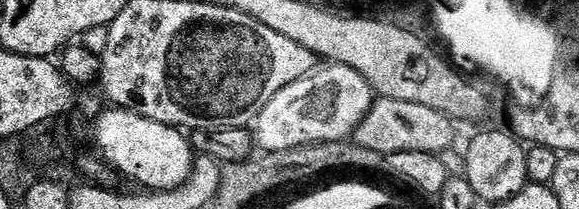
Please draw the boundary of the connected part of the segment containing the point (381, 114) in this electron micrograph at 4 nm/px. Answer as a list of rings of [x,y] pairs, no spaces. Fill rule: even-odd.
[[[377,97],[362,124],[358,124],[354,141],[362,148],[370,148],[370,152],[378,152],[385,156],[404,152],[439,155],[454,146],[455,129],[457,130],[457,127],[452,119],[434,108],[425,108],[422,104],[406,104],[406,100]]]

